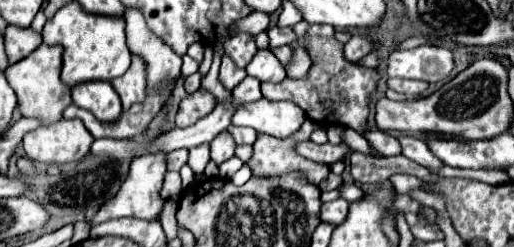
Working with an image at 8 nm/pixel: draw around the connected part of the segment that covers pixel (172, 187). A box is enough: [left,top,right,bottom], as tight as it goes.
[161,171,183,199]

